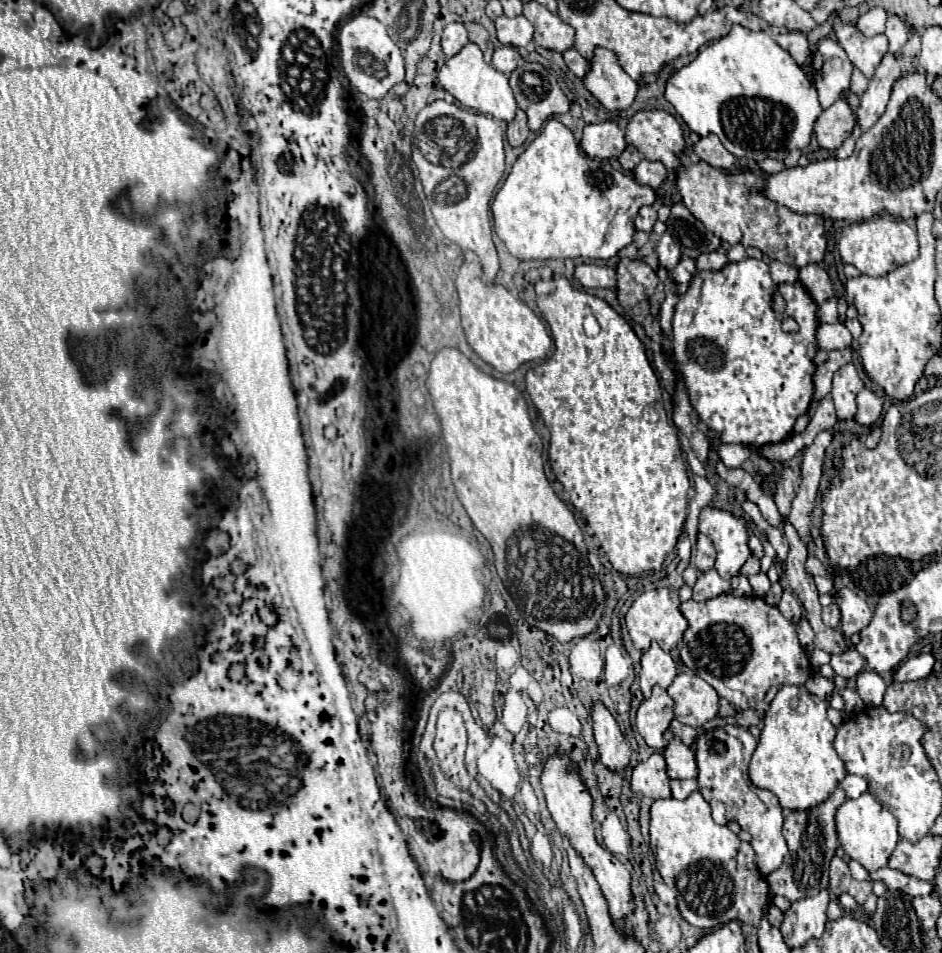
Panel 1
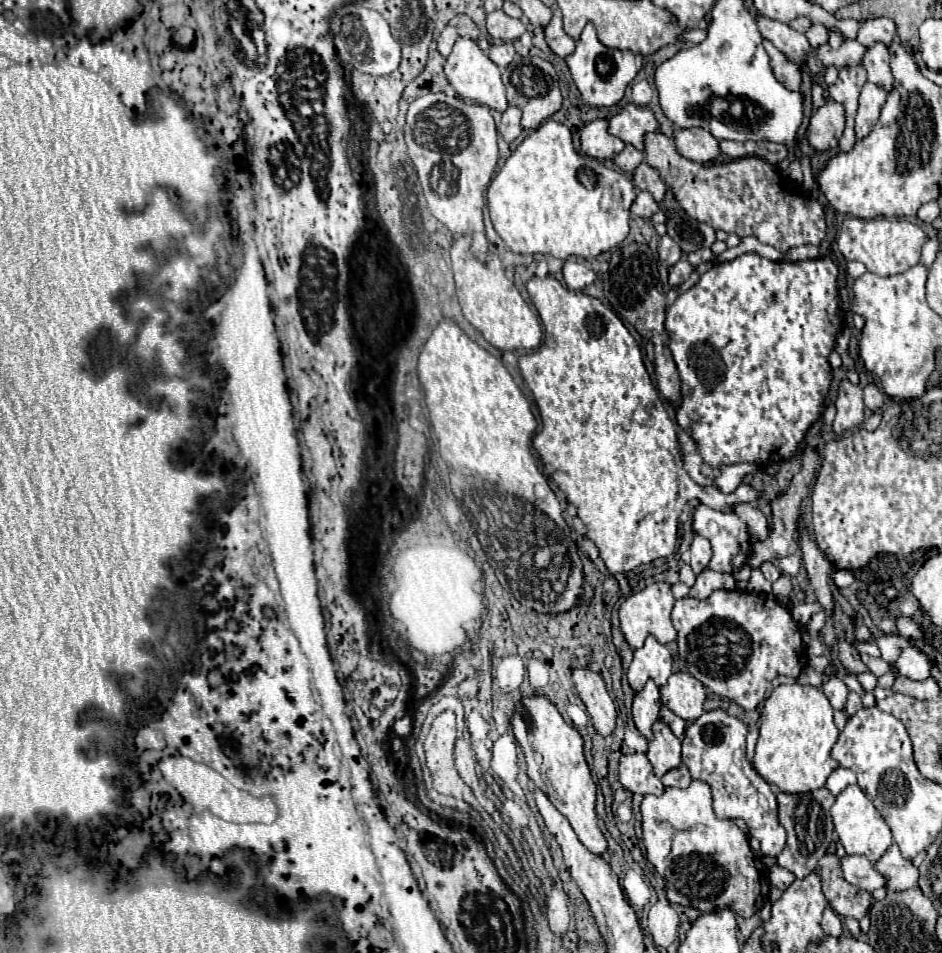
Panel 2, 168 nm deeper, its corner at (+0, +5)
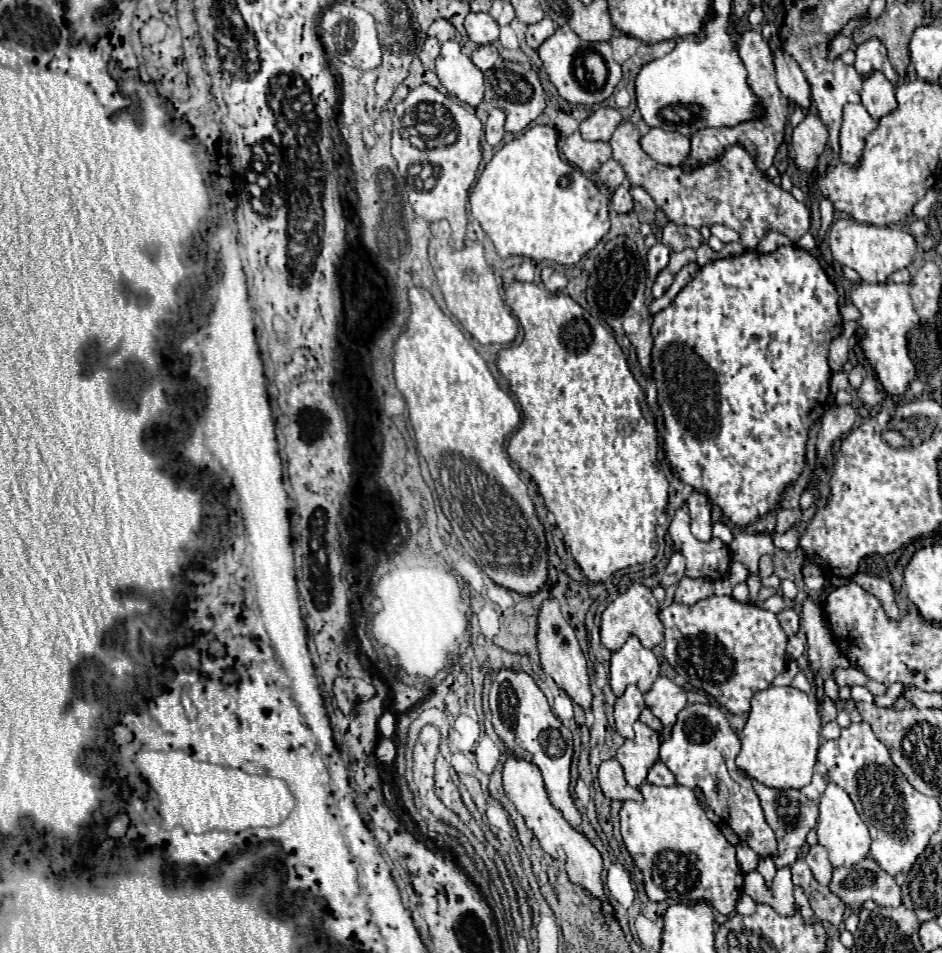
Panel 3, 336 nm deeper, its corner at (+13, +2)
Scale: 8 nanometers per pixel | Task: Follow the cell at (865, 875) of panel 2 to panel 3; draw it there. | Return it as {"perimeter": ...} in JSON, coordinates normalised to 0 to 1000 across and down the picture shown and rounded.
{"perimeter":[[[864,887],[860,891],[860,895],[856,897],[856,906],[860,908],[866,924],[870,924],[870,929],[881,929],[883,924],[883,906],[879,903],[879,897],[877,897],[877,891],[873,887]]]}

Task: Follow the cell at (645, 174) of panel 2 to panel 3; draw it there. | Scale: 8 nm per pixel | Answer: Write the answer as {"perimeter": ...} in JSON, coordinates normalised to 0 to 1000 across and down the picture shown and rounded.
{"perimeter":[[[669,196],[669,203],[673,207],[673,224],[677,226],[679,234],[692,234],[694,232],[694,224],[696,224],[694,209],[682,196]]]}

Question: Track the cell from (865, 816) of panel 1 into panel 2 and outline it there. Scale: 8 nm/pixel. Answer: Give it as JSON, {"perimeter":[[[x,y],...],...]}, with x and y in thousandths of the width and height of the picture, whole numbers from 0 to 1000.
{"perimeter":[[[899,825],[882,846],[882,858],[886,873],[891,881],[895,884],[895,890],[899,896],[914,896],[923,900],[925,905],[931,905],[939,896],[939,892],[946,888],[946,871],[942,869],[937,856],[933,850],[927,846],[927,842],[916,833],[912,825]]]}

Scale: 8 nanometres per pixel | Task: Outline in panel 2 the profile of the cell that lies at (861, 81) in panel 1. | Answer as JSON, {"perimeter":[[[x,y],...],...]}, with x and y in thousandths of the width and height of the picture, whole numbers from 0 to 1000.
{"perimeter":[[[897,42],[891,52],[880,50],[880,46],[872,46],[867,50],[867,57],[874,67],[884,67],[889,71],[895,71],[912,67],[914,59],[918,57],[918,48],[914,48],[910,42]]]}

